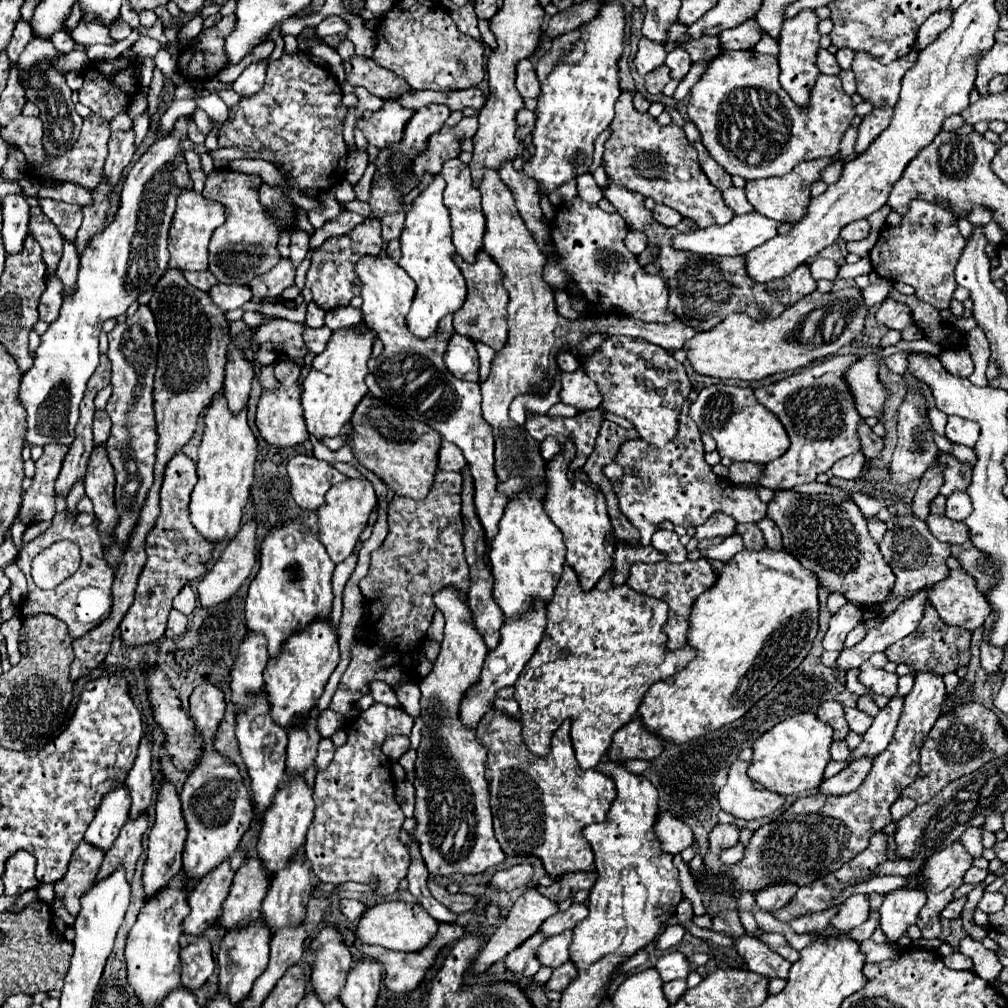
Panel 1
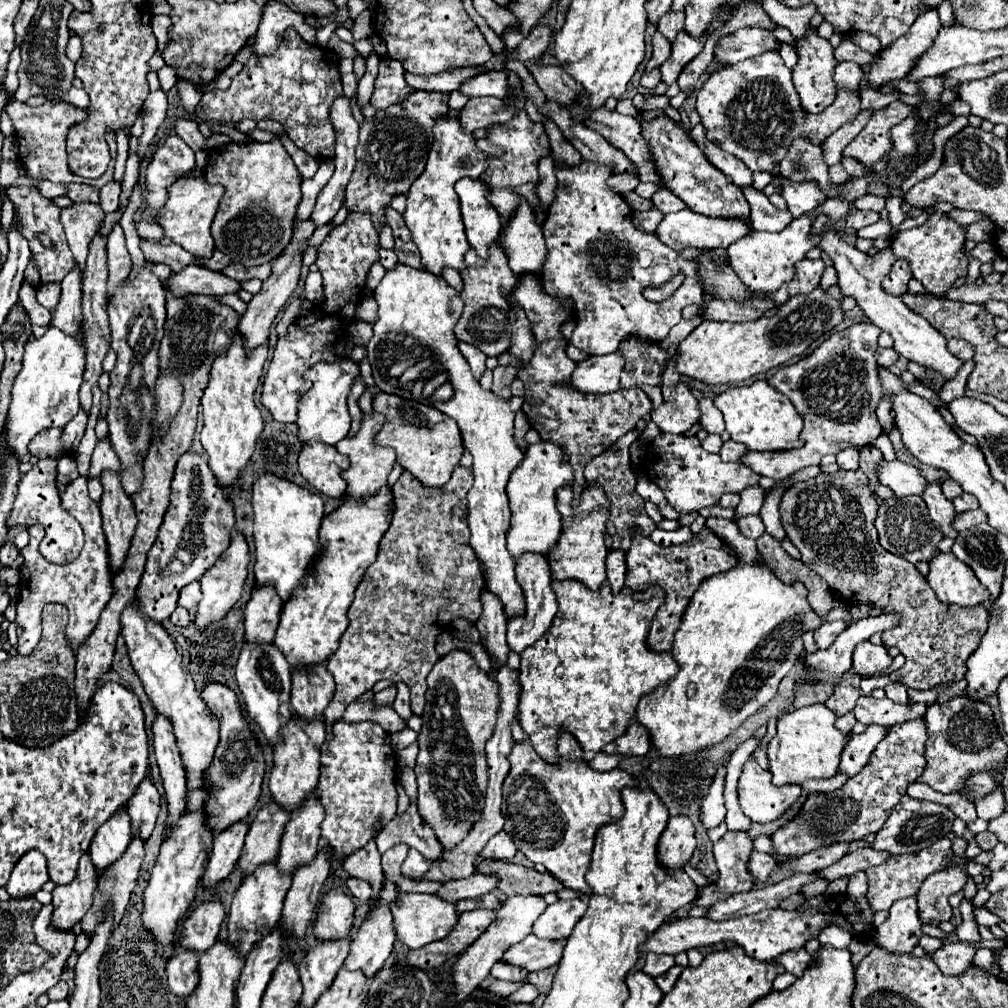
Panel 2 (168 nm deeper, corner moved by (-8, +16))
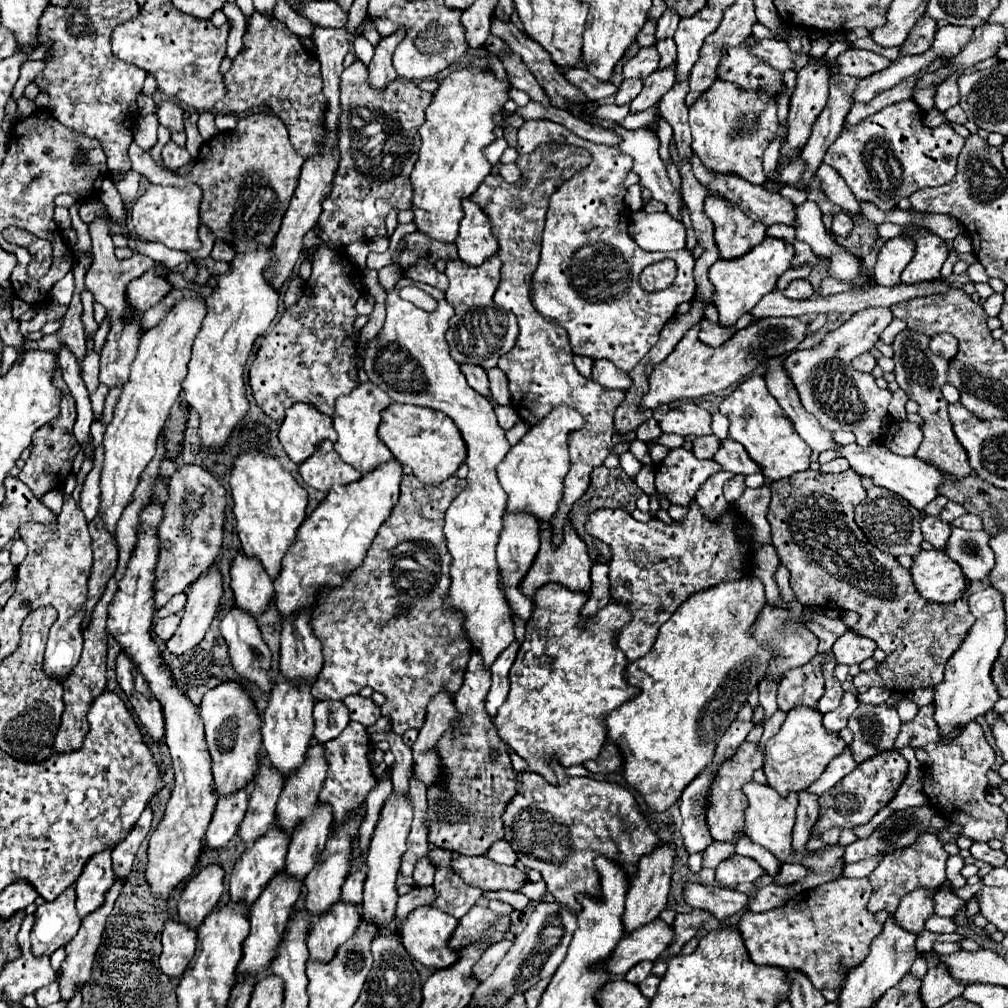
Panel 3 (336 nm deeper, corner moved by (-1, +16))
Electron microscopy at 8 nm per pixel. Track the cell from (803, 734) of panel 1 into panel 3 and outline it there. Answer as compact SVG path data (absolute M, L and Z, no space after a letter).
M797 706L787 712L783 726L767 742L765 764L763 764L767 784L773 786L781 796L787 796L789 792L805 790L825 772L827 764L845 750L845 746L847 744L839 734L827 732L827 728L821 722L819 710Z

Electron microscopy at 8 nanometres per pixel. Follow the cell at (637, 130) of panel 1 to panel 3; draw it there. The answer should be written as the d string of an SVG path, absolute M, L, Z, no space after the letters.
M721 196L705 198L705 214L715 226L715 242L721 258L743 256L765 238L765 224L753 222L737 204L721 200Z

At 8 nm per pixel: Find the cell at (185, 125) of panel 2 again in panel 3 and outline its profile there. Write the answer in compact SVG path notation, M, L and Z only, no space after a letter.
M165 100L165 102L159 104L157 118L159 118L161 126L169 128L169 132L183 132L185 130L185 126L183 126L183 110L173 100Z

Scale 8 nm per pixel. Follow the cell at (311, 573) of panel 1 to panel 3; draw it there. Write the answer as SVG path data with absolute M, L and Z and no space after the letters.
M249 450L235 460L235 468L229 478L233 492L233 512L237 518L237 534L245 556L257 558L269 576L279 576L281 560L291 548L299 526L305 520L307 490L269 454Z

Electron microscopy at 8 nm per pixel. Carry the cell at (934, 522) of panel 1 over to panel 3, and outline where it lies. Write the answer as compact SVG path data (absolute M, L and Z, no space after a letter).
M963 514L961 518L953 520L953 526L965 528L965 530L981 530L983 528L983 520L977 514Z

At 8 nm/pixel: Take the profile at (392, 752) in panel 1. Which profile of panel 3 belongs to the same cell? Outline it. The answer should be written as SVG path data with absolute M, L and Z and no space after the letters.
M355 694L355 696L347 696L343 702L349 708L351 720L361 722L367 728L373 726L381 718L381 708L371 698L363 698L363 696Z

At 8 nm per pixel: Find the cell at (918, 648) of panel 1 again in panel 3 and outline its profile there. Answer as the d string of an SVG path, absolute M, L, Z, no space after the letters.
M819 470L797 472L781 482L771 484L771 504L767 520L771 524L773 544L777 548L777 526L773 526L773 512L777 516L777 484L783 484L783 522L789 526L789 534L813 532L811 554L779 554L781 564L791 570L791 588L803 606L813 600L829 600L831 608L855 610L861 618L855 630L877 642L887 654L877 672L861 672L853 678L855 688L879 686L891 692L909 694L917 688L937 686L943 680L943 668L953 652L965 640L973 626L973 614L965 598L955 604L937 604L921 598L913 586L913 576L905 570L895 556L875 548L863 530L855 524L855 506L867 498L861 486L861 476L853 470L841 474L821 474Z

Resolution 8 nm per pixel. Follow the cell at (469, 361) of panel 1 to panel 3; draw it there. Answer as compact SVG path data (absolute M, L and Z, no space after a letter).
M463 364L461 372L465 374L465 378L467 378L467 382L469 382L469 386L473 390L477 390L483 396L489 394L489 380L487 380L487 374L485 374L485 370L481 366L477 366L477 364Z

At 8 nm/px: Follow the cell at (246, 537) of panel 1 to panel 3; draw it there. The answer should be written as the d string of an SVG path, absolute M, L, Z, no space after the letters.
M211 566L205 576L197 578L189 586L183 620L177 632L167 640L169 652L177 656L185 654L203 640L205 632L209 630L217 614L221 598L223 598L223 576L217 566Z

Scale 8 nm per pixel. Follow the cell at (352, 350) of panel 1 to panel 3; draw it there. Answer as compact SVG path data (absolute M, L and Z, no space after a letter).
M293 404L285 412L285 420L279 428L279 440L287 456L301 464L309 458L321 440L337 440L331 416L317 412L313 404Z

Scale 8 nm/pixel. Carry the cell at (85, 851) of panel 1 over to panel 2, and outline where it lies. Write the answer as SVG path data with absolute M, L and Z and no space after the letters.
M84 854L78 864L78 874L72 884L56 886L52 890L52 920L54 930L72 930L92 906L92 892L96 890L96 870L92 868L90 854Z

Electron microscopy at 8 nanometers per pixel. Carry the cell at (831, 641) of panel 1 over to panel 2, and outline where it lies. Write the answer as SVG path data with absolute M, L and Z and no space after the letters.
M824 622L816 632L814 632L814 640L816 640L816 648L818 650L826 650L836 636L846 628L846 622Z

